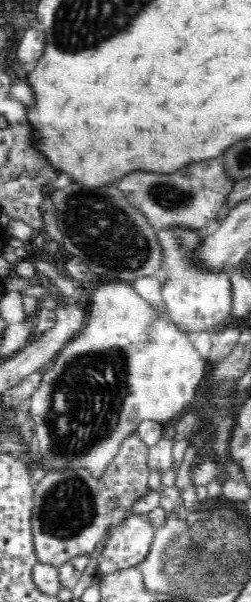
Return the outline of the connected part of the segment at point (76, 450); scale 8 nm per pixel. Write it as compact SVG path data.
M103 281L102 285L85 299L87 304L89 304L85 324L80 328L80 333L76 333L60 348L60 355L56 357L54 365L50 367L50 371L48 373L44 372L44 379L42 379L40 387L36 389L36 393L30 399L29 414L34 423L36 423L36 429L33 429L33 431L34 437L36 437L36 451L38 451L38 457L40 457L40 465L44 465L46 469L62 469L62 471L82 469L87 471L90 477L98 477L110 465L110 462L118 453L121 443L130 434L136 432L139 423L152 420L166 425L180 417L182 410L186 407L186 403L190 403L194 399L195 388L198 387L198 383L202 383L202 377L206 375L208 362L198 354L196 347L188 338L189 333L182 333L182 330L175 329L173 323L167 319L166 313L152 307L146 299L142 299L133 289L132 283L122 281L114 283L109 281L106 283Z

